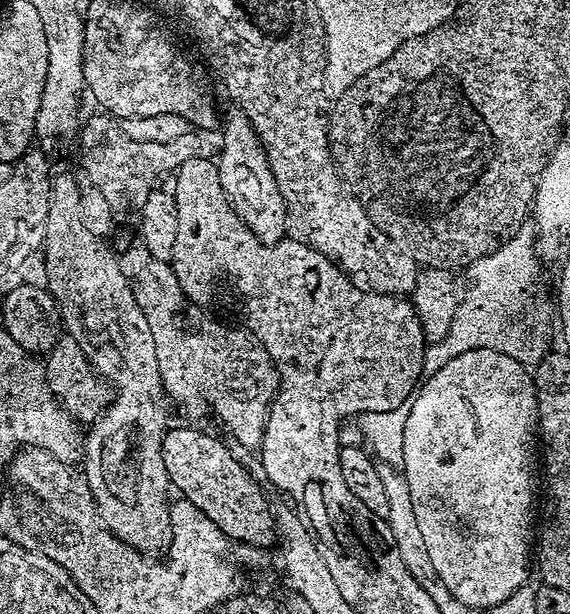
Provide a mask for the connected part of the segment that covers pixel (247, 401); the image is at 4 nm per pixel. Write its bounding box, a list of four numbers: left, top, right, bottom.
[132,261,281,449]

